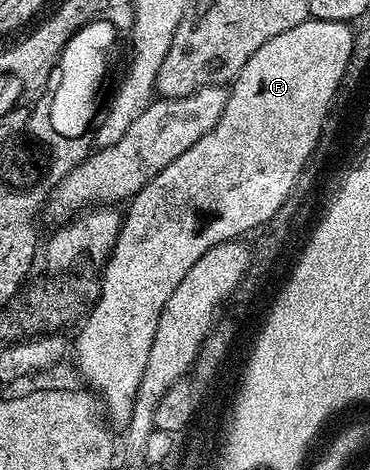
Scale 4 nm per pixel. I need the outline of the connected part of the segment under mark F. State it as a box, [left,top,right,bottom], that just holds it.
[71,18,354,428]

